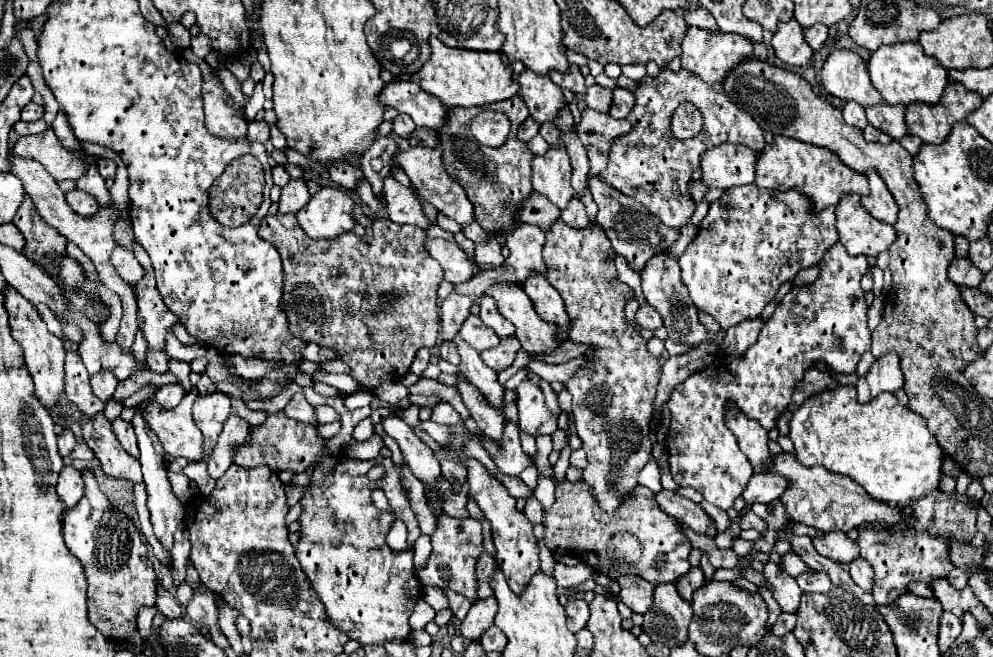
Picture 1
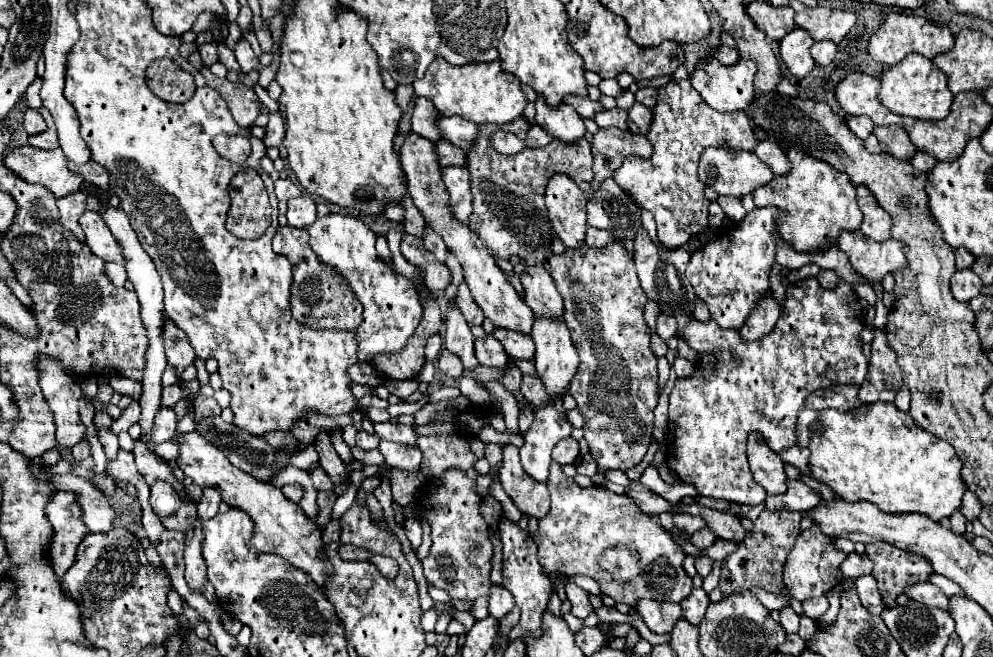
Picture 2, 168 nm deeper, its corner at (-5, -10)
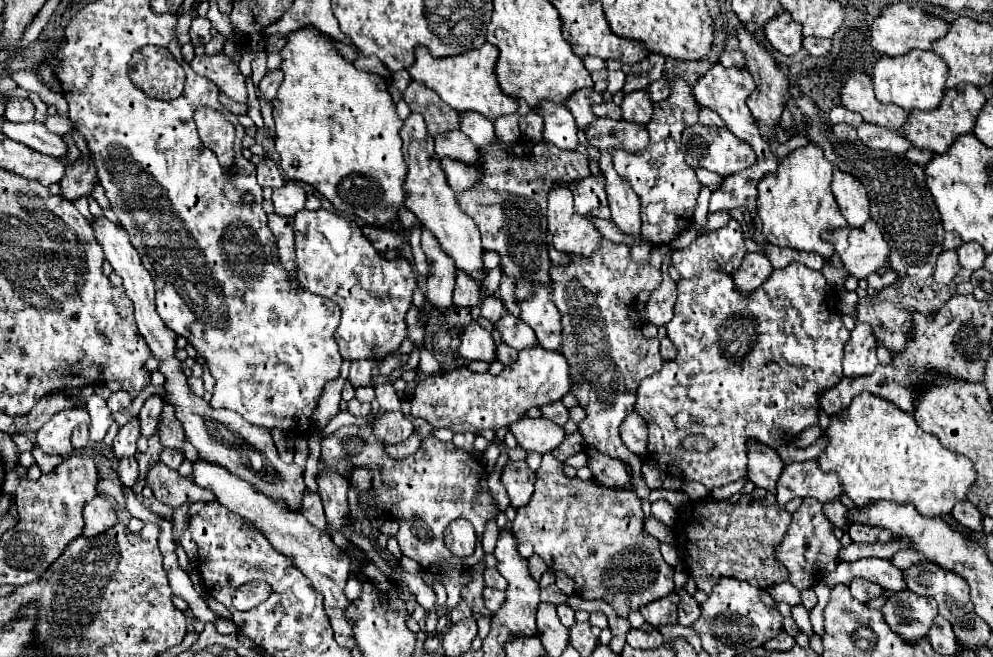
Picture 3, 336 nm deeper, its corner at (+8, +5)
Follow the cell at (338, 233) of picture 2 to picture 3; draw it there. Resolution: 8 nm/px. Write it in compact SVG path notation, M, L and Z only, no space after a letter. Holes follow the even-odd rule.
M300 210L294 216L296 230L296 270L300 284L334 300L342 310L336 342L344 360L380 360L394 352L406 338L404 316L412 304L416 276L404 256L384 260L362 236L356 222L336 216L330 210Z

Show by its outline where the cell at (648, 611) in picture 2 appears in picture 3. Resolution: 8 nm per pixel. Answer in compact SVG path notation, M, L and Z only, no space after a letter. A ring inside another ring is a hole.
M672 592L670 596L664 596L662 600L654 600L652 604L644 604L640 608L640 614L644 620L652 626L662 626L662 624L676 624L676 608L678 608L678 594Z

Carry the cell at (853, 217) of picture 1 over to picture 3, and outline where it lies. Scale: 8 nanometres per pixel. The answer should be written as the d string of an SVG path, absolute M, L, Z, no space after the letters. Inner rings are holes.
M868 220L864 226L844 226L830 232L830 242L834 244L834 250L840 254L846 270L860 278L866 278L868 274L888 268L888 254L890 248L882 238L880 228L876 222Z

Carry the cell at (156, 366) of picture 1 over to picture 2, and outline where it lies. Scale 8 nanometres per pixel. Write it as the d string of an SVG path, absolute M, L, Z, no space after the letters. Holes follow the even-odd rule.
M169 385L163 389L161 395L161 407L175 407L175 403L181 399L181 389L177 385Z

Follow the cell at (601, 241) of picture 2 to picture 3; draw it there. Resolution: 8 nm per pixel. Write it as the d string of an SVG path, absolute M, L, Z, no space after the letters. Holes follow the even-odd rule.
M590 216L590 222L598 228L598 232L602 232L602 236L604 236L606 240L632 244L632 238L626 236L626 234L622 234L622 232L616 228L616 224L614 224L612 220L602 220L602 218L594 218L594 216Z

